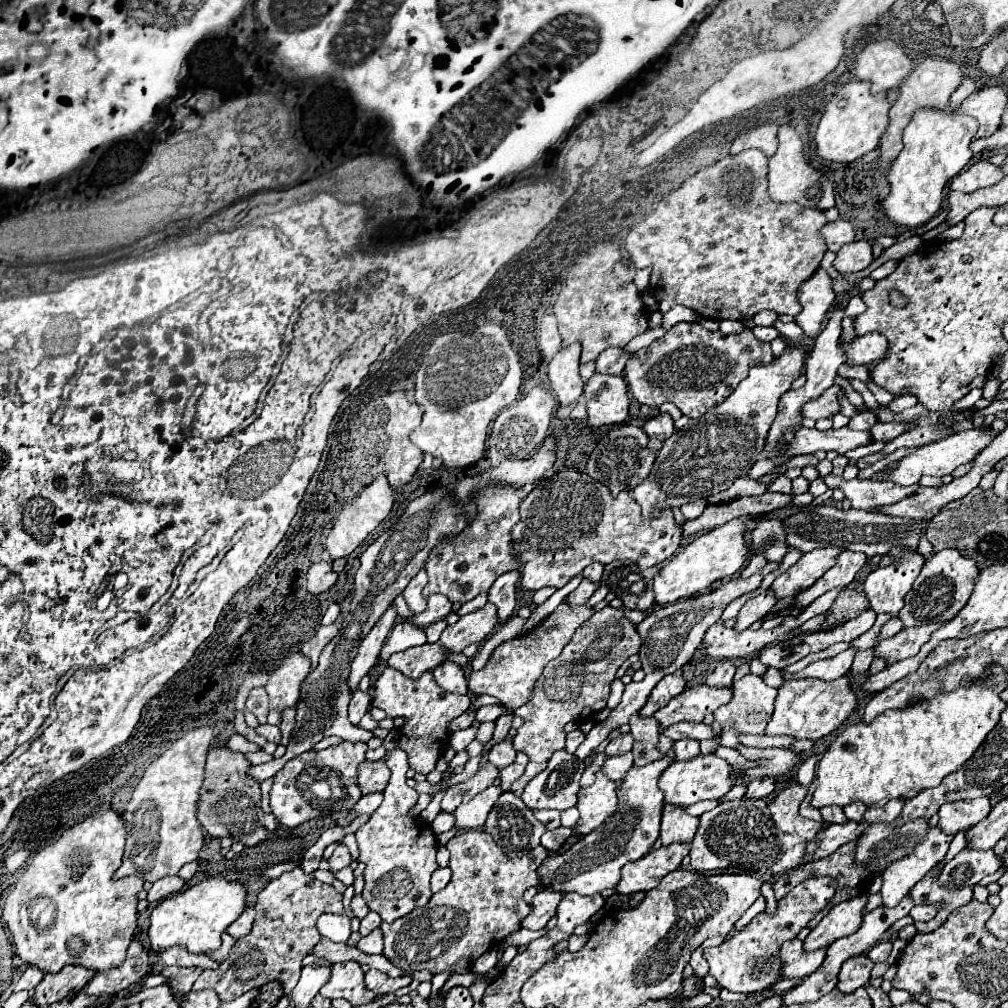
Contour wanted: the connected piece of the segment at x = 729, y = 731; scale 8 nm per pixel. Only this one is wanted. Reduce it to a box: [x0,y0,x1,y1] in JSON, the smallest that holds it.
[713,675,777,747]

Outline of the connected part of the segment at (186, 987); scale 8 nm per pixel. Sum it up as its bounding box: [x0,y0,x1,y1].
[163,967,203,997]

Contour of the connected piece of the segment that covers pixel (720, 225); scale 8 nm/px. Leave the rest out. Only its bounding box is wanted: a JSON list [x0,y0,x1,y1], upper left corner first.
[625,149,827,321]

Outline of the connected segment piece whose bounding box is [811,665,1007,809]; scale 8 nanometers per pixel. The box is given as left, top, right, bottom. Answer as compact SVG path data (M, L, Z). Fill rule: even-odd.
M987 665L987 677L979 679L973 685L961 685L951 693L937 693L929 699L907 705L905 709L891 709L875 717L869 725L863 721L847 727L837 739L829 745L827 753L817 767L817 789L813 793L811 805L815 809L825 805L845 807L849 801L859 799L867 807L883 807L895 797L911 799L921 789L937 787L949 773L957 771L963 761L967 761L977 747L985 741L987 733L999 723L1001 711L1007 707L1001 701L1001 691L1007 687L1007 673L999 665Z

